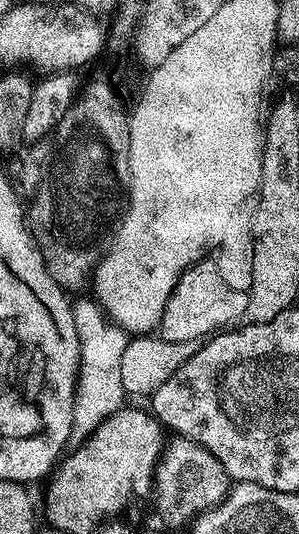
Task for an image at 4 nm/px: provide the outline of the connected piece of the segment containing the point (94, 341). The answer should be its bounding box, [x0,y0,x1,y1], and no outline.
[71,300,129,440]

